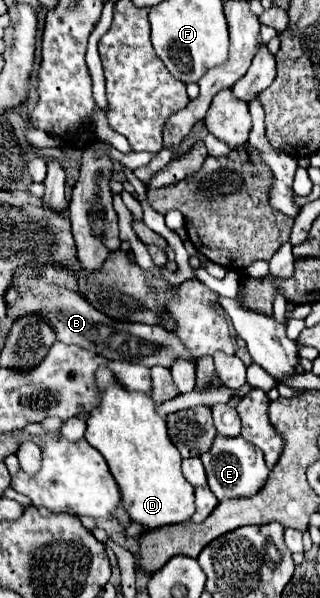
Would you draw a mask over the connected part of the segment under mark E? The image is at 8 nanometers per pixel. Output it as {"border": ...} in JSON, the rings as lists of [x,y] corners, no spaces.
{"border":[[[221,436],[215,438],[215,444],[211,446],[211,452],[205,452],[201,456],[201,462],[207,470],[209,488],[219,500],[231,500],[231,498],[243,498],[243,496],[255,496],[267,482],[269,468],[265,466],[263,454],[253,444],[247,444],[241,436],[233,440],[223,440]]]}

